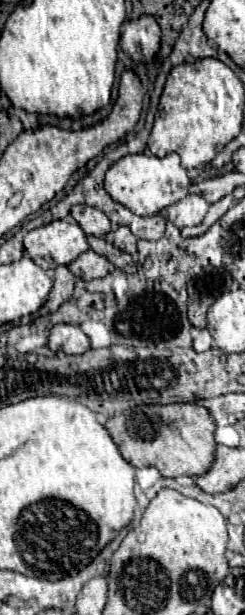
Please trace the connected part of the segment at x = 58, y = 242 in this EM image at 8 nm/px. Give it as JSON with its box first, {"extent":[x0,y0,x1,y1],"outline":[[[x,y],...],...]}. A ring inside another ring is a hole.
{"extent":[24,220,88,268],"outline":[[[52,220],[50,224],[30,230],[24,236],[24,250],[28,252],[28,256],[42,268],[48,268],[50,262],[54,266],[60,264],[70,264],[72,260],[76,260],[82,252],[88,250],[88,242],[86,242],[86,234],[82,232],[82,228],[74,222],[74,220]]]}

